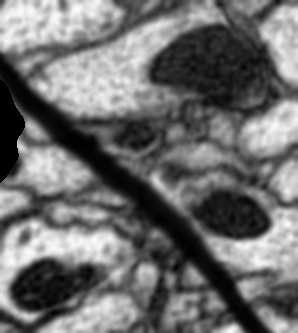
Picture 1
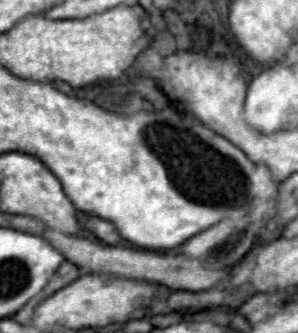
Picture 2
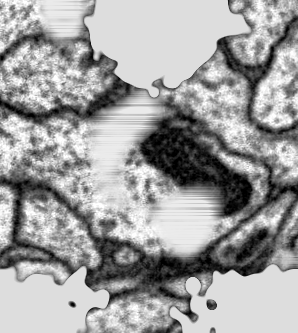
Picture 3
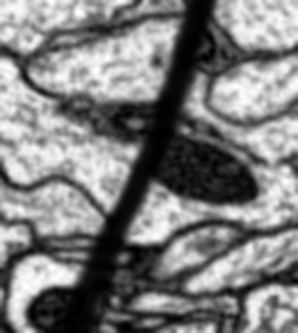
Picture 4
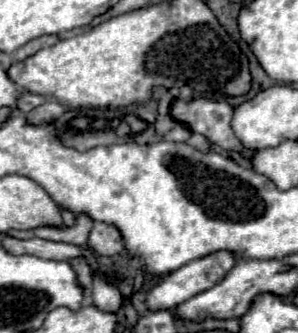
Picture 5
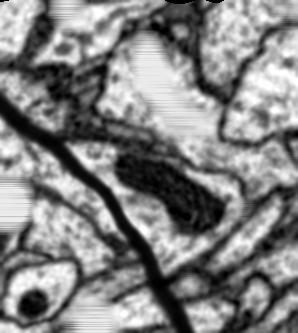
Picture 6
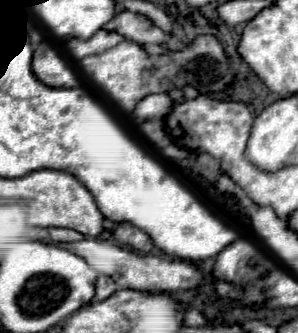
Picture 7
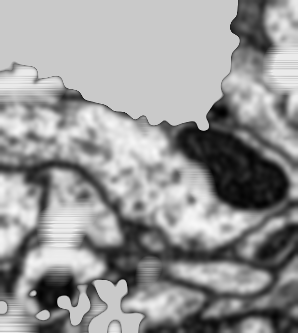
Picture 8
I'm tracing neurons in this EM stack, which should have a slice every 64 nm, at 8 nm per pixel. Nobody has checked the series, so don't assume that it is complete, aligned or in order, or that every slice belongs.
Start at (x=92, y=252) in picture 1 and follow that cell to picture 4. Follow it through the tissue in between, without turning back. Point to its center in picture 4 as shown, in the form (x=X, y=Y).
(x=55, y=303)

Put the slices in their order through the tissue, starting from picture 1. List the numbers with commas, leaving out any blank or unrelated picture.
1, 5, 4, 7, 2, 8, 3, 6

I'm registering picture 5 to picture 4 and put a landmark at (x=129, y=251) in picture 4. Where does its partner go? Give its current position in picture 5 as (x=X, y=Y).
(x=151, y=273)

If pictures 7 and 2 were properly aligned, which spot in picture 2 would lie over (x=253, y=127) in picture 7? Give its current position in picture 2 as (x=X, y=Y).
(x=244, y=97)

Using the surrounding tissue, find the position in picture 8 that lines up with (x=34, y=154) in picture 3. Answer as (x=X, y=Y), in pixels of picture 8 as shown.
(x=67, y=138)

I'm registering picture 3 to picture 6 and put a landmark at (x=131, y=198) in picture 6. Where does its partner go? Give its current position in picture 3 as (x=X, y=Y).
(x=154, y=177)

